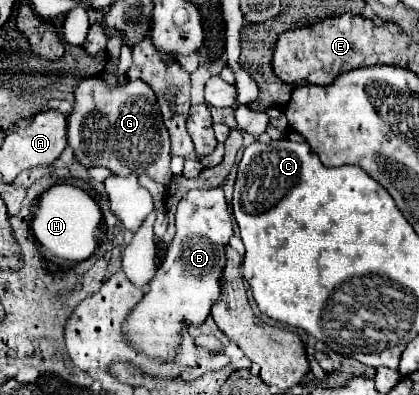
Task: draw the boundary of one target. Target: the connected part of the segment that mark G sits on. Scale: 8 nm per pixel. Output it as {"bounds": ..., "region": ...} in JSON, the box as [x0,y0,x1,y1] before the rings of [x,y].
{"bounds":[68,76,172,184],"region":[[[102,76],[84,78],[74,90],[74,110],[68,116],[68,144],[76,158],[84,166],[104,166],[116,176],[142,176],[146,174],[158,184],[168,184],[172,180],[170,172],[170,136],[162,124],[162,114],[158,112],[158,100],[150,84],[144,80],[128,80],[124,84],[108,84]]]}

